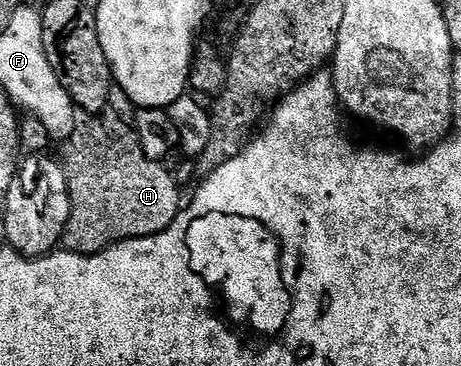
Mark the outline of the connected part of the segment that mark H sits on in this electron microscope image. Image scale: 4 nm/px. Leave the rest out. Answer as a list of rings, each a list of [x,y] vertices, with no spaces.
[[[82,117],[75,132],[64,143],[63,165],[69,178],[71,216],[67,220],[63,246],[73,254],[98,254],[120,242],[155,236],[169,229],[183,209],[183,190],[174,175],[143,152],[137,131],[130,123],[128,126],[121,118],[109,117]]]

